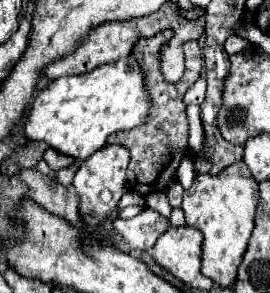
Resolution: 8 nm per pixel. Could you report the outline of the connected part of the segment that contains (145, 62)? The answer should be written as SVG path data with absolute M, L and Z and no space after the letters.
M162 30L152 38L142 38L132 54L138 58L142 64L142 72L146 76L146 84L150 88L150 94L154 96L154 108L146 120L146 124L126 130L126 132L116 132L110 136L108 144L122 144L130 150L130 166L128 166L128 182L134 192L138 194L148 194L148 192L164 192L168 184L177 178L177 169L180 166L180 160L188 156L188 120L184 112L182 98L188 92L188 88L200 78L202 70L202 50L198 42L184 42L184 54L186 54L186 72L184 78L176 84L168 84L162 74L158 72L156 66L156 42L166 42L174 36L172 30Z

